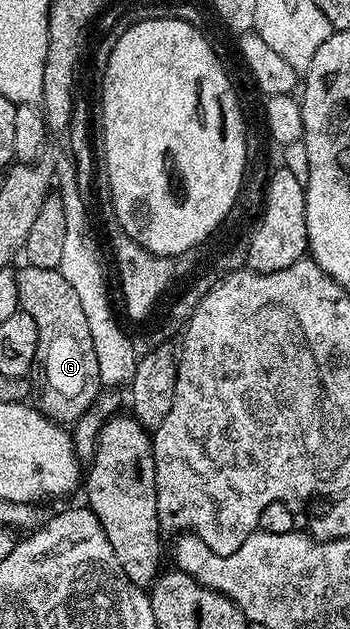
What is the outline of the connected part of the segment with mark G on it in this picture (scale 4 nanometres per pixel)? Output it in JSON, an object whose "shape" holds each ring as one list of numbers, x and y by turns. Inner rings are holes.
{"shape":[[33,264,16,272,20,308,38,326,39,367,44,367,44,380,48,388,60,400,39,401,38,407,48,419,61,426,75,425,90,407,89,401,76,400,98,380,98,354,94,354,94,338,90,338,90,322,86,322,86,310,74,294,74,286,66,282,59,268,39,268]]}

